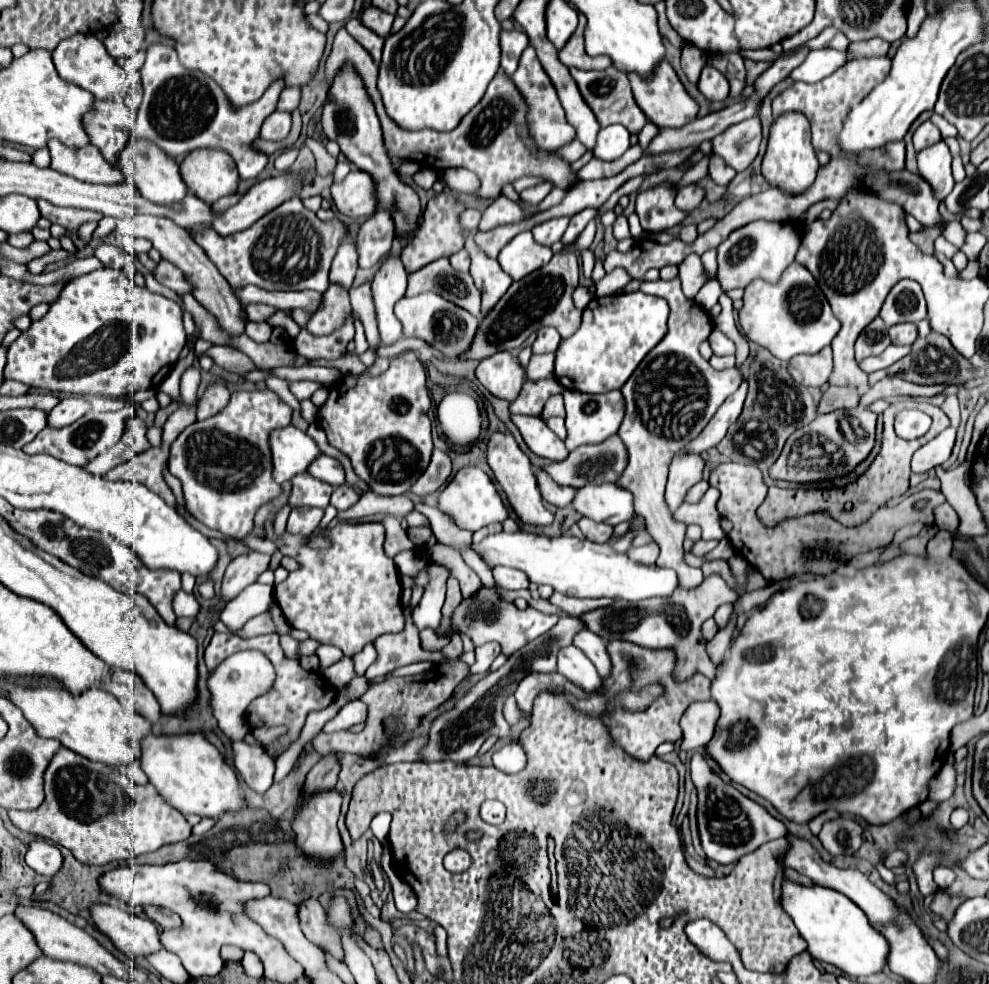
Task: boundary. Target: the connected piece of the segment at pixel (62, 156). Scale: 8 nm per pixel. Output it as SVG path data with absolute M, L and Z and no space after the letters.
M52 140L52 144L48 144L48 150L52 154L50 168L64 172L76 180L92 184L118 184L124 180L124 174L112 168L96 146L74 150L60 144L60 140Z

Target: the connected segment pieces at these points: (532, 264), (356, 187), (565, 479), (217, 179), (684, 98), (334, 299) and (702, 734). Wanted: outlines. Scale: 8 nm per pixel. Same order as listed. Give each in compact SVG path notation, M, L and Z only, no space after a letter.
M532 232L518 234L498 254L498 262L500 262L502 270L512 280L520 280L520 278L528 276L530 272L548 264L550 258L552 258L552 250L548 246L538 244L534 240Z
M350 170L344 180L332 182L330 194L338 212L348 218L362 218L374 212L372 178L362 170Z
M610 436L608 440L594 444L594 446L580 446L576 450L570 452L570 456L566 460L560 462L550 462L546 464L542 470L556 482L562 486L572 486L572 488L582 488L586 484L602 484L602 482L618 482L624 468L628 462L628 454L626 448L622 444L622 440L618 436Z
M196 150L180 162L180 174L190 192L214 204L224 196L238 194L240 176L234 158L224 150Z
M664 60L664 64L660 68L656 68L656 80L652 80L652 84L644 84L642 80L636 80L636 76L630 76L630 82L632 82L632 92L636 98L636 104L646 114L646 118L650 122L654 122L658 128L682 128L698 116L700 104L686 92L684 84L680 82L678 74L674 72L674 68L668 60Z
M330 284L328 290L322 294L322 304L312 316L308 330L312 334L328 334L336 330L350 312L352 308L350 308L350 298L348 298L348 288L340 284Z
M714 700L692 704L680 720L682 728L680 750L688 754L702 752L714 734L716 720L718 720L718 708Z

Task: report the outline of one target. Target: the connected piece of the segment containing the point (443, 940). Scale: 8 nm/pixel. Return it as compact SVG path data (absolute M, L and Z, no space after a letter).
M438 926L433 931L436 938L436 952L438 956L446 958L448 956L448 946L447 946L447 933L441 926Z

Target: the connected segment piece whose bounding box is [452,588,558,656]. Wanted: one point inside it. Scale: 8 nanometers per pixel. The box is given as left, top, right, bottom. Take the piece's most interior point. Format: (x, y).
(485, 618)

